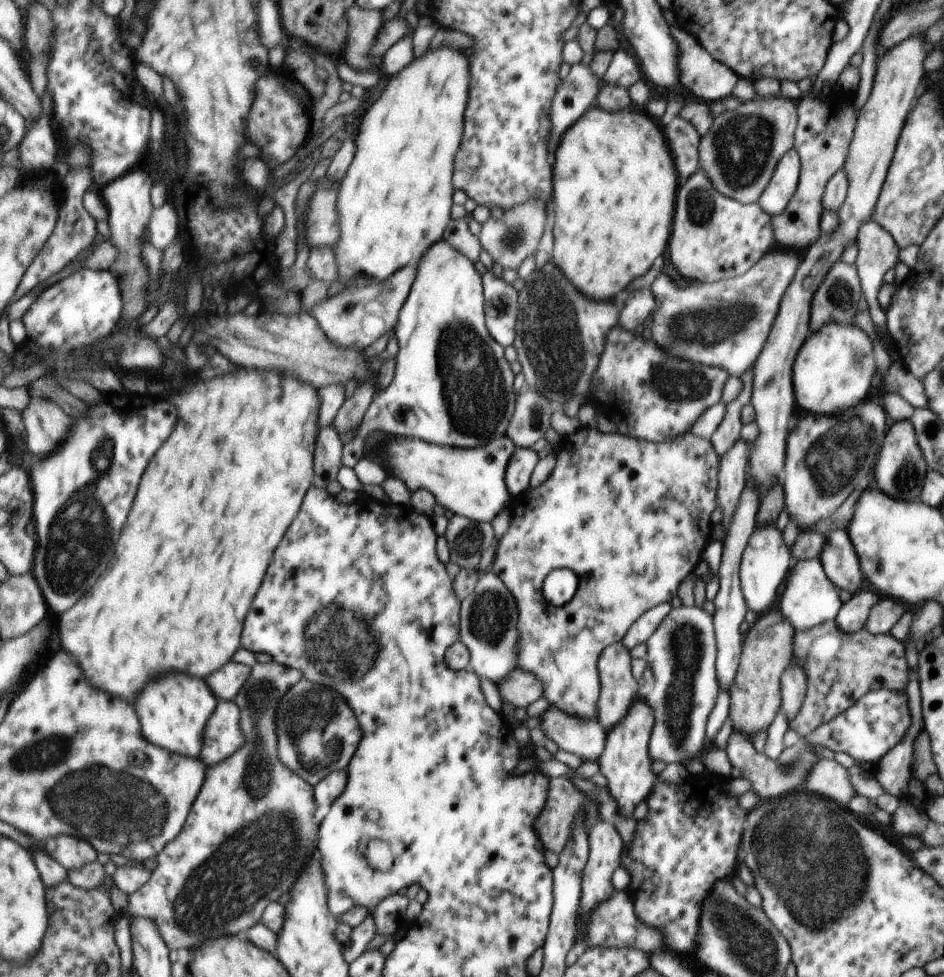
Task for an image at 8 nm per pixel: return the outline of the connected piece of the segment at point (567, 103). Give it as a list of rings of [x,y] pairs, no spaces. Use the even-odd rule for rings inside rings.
[[[581,60],[571,64],[568,74],[563,78],[563,82],[559,85],[557,92],[551,102],[551,130],[549,130],[549,138],[547,138],[547,148],[555,148],[557,142],[561,138],[561,134],[581,116],[587,112],[595,103],[596,94],[599,92],[599,79],[595,74],[591,74],[589,64],[583,64]]]

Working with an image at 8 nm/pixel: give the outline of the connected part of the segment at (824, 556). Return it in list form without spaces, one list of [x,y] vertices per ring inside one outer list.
[[[838,529],[823,534],[823,548],[819,550],[819,562],[825,576],[851,596],[861,590],[862,569],[857,552],[846,531]]]

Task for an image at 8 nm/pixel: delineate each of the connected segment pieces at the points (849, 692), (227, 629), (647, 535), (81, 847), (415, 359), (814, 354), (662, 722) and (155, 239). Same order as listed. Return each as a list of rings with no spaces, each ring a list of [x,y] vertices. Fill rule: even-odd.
[[[825,620],[814,627],[794,631],[793,658],[797,666],[801,666],[805,674],[806,691],[797,714],[793,720],[789,720],[788,728],[799,734],[801,740],[807,734],[811,734],[817,726],[829,722],[837,714],[841,714],[851,708],[863,694],[879,689],[891,690],[891,692],[903,692],[907,684],[907,663],[905,663],[904,647],[899,640],[893,639],[889,632],[883,634],[869,634],[865,628],[845,634],[835,626],[835,620]]]
[[[241,368],[235,374],[211,380],[187,384],[183,390],[171,396],[179,412],[183,414],[183,422],[179,422],[179,430],[171,436],[171,442],[159,450],[159,458],[155,458],[155,466],[147,470],[147,478],[143,478],[143,486],[139,488],[139,498],[135,500],[135,514],[127,520],[127,530],[123,530],[123,538],[119,540],[115,560],[107,574],[99,578],[95,590],[85,594],[67,614],[61,616],[61,644],[63,648],[77,660],[83,668],[85,678],[91,686],[99,686],[111,696],[117,696],[129,704],[135,704],[137,694],[143,692],[153,680],[161,678],[167,668],[189,668],[191,674],[209,676],[215,670],[223,668],[235,652],[241,648],[241,634],[245,626],[245,618],[253,608],[253,600],[265,580],[265,572],[273,560],[273,554],[287,534],[291,522],[297,518],[302,509],[307,492],[314,485],[314,458],[318,442],[319,414],[321,414],[321,398],[319,389],[309,384],[299,384],[295,376],[289,378],[285,374],[265,372],[265,370],[245,370]]]
[[[578,427],[571,434],[562,436],[557,442],[558,450],[555,452],[555,466],[550,471],[547,479],[539,486],[524,490],[521,494],[514,496],[509,503],[511,521],[506,532],[494,544],[494,554],[491,570],[495,573],[503,586],[511,592],[517,605],[517,669],[521,672],[529,672],[531,676],[537,676],[541,684],[541,696],[547,700],[549,707],[567,714],[577,716],[583,720],[596,720],[598,713],[598,696],[601,683],[598,678],[597,660],[599,654],[605,650],[607,645],[620,642],[627,629],[643,612],[661,603],[669,603],[677,592],[679,582],[693,570],[693,566],[699,560],[699,554],[709,542],[712,532],[712,524],[709,524],[711,510],[718,506],[715,502],[715,476],[718,476],[719,457],[715,455],[714,448],[709,440],[698,438],[691,434],[683,434],[679,437],[664,439],[653,443],[645,440],[614,434],[602,434],[595,428]],[[701,522],[707,522],[707,534],[701,532]],[[569,568],[579,578],[573,596],[563,606],[551,606],[541,596],[543,578],[552,570]]]
[[[61,834],[45,843],[46,851],[67,870],[80,868],[87,862],[95,862],[99,856],[91,842],[75,836]]]
[[[435,242],[419,258],[413,284],[399,309],[393,332],[398,344],[393,378],[387,388],[374,393],[357,434],[344,442],[344,467],[354,468],[363,457],[365,438],[375,431],[453,448],[475,448],[506,434],[514,412],[514,374],[503,358],[502,346],[489,336],[483,324],[481,278],[473,270],[471,260],[459,254],[449,242]]]
[[[829,322],[817,332],[810,332],[798,351],[793,366],[794,401],[805,412],[815,416],[833,417],[843,413],[867,398],[873,380],[873,357],[869,337],[855,324],[835,324]]]
[[[698,606],[670,608],[655,632],[647,638],[646,666],[653,674],[653,684],[643,690],[647,706],[654,711],[654,728],[650,734],[651,760],[675,764],[691,760],[703,750],[705,720],[713,708],[715,684],[715,640],[711,616]]]
[[[171,204],[155,208],[149,218],[147,230],[149,241],[159,250],[165,250],[167,246],[171,246],[179,234],[179,218],[175,208]]]

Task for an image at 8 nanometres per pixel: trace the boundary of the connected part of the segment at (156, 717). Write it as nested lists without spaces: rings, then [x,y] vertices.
[[[175,674],[175,678],[163,678],[163,682],[155,682],[155,686],[147,688],[147,694],[137,702],[137,710],[143,722],[143,734],[149,742],[181,756],[200,758],[205,726],[218,704],[219,699],[203,680]]]

